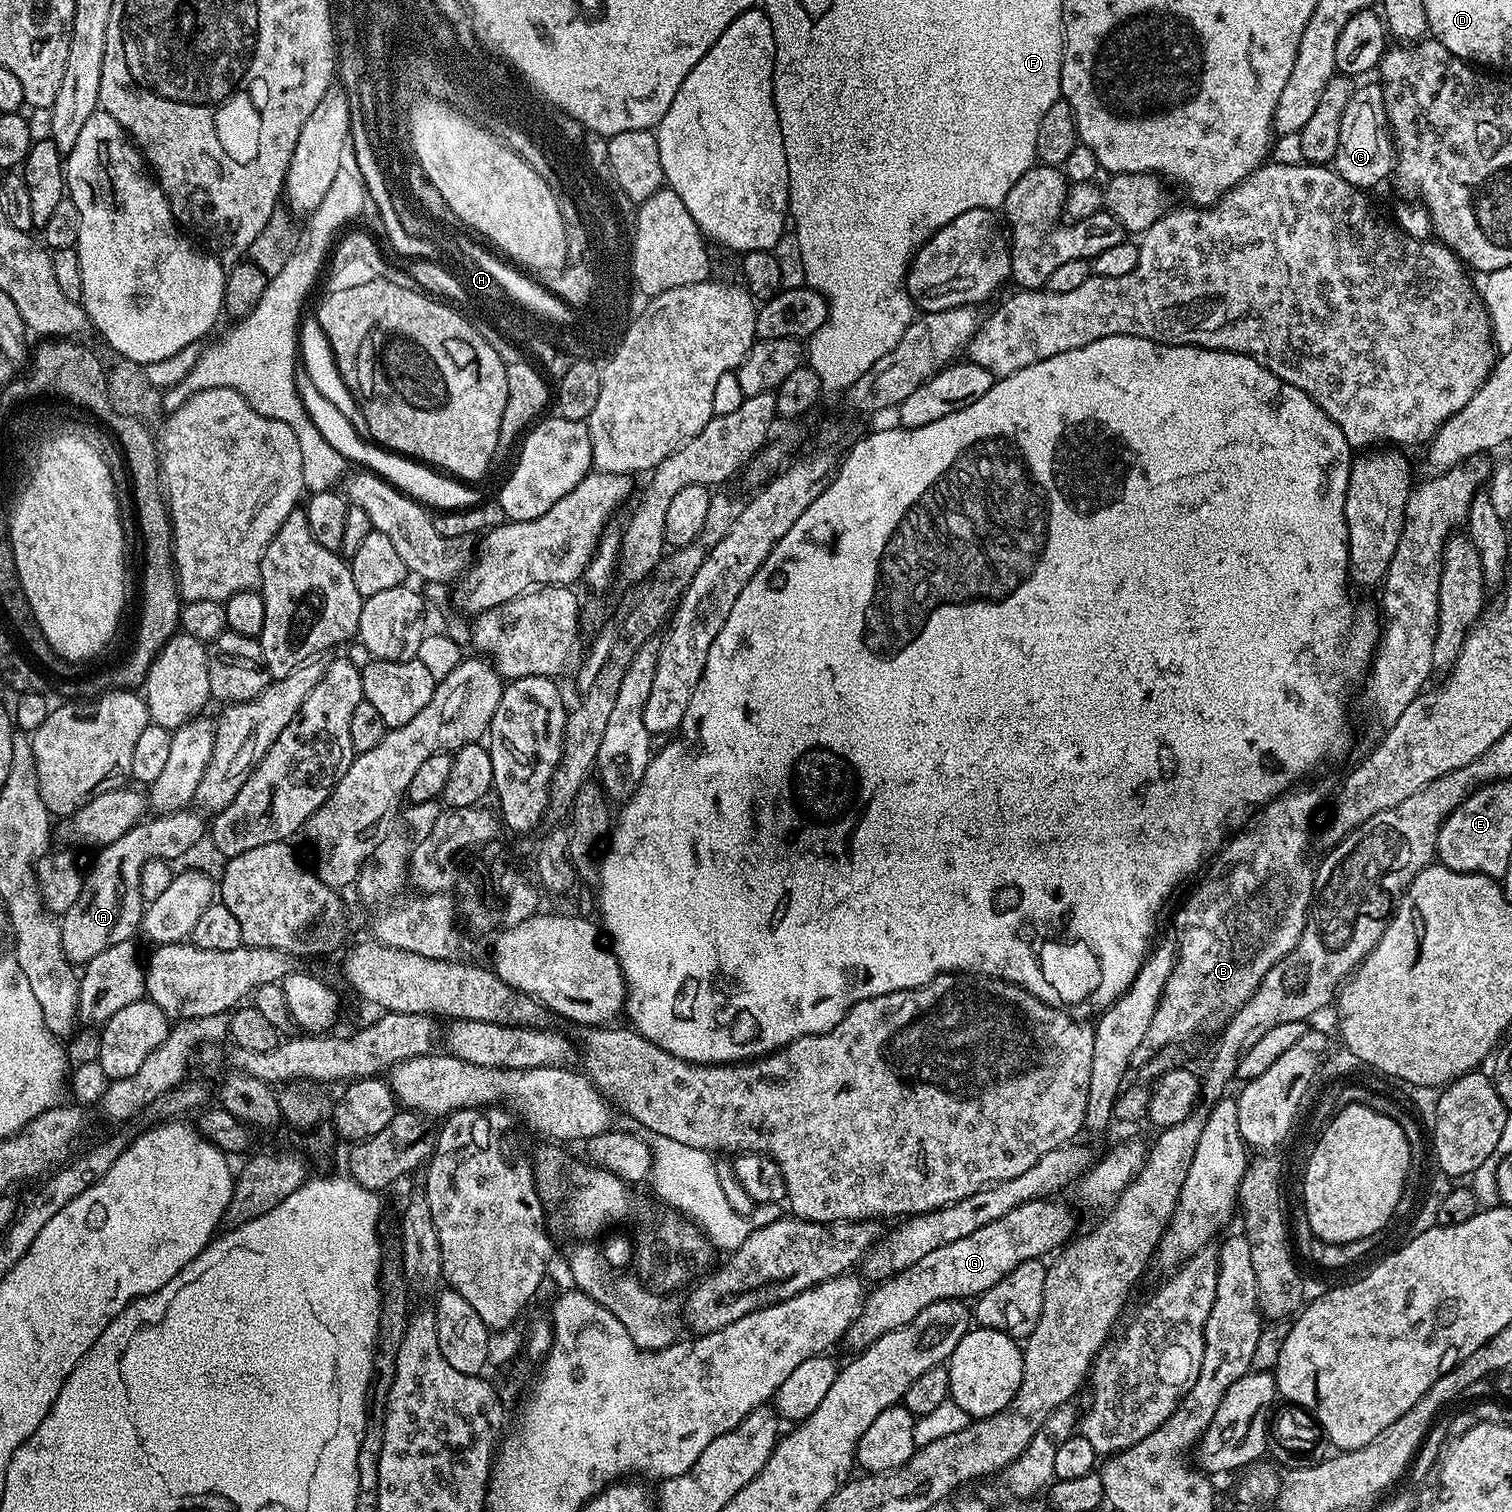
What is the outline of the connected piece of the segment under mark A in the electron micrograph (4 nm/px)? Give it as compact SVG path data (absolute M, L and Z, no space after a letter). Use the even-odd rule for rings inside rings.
M192 811L156 814L151 817L153 820L145 818L126 830L122 838L95 853L96 861L89 868L87 865L84 872L84 885L78 894L78 902L74 902L59 921L62 946L70 950L73 965L83 966L87 960L94 958L94 954L102 954L102 950L110 950L110 946L118 946L118 942L132 940L137 935L146 907L140 893L140 868L154 858L176 862L203 836L205 839L205 817L199 811Z

